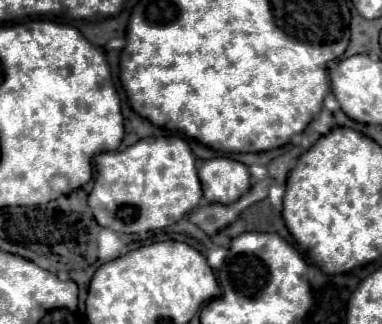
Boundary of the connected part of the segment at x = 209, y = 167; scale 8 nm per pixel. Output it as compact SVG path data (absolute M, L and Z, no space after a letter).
M211 158L199 168L199 180L207 202L231 204L239 200L251 186L249 168L233 158Z

